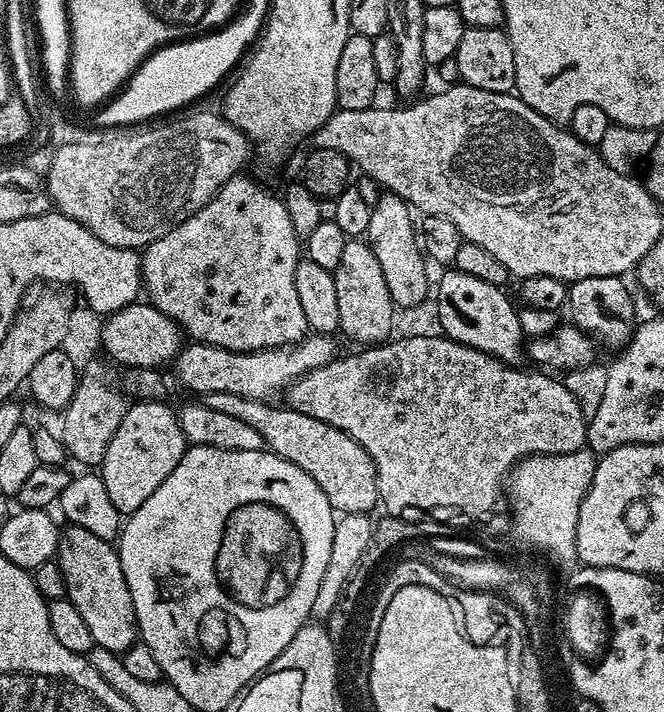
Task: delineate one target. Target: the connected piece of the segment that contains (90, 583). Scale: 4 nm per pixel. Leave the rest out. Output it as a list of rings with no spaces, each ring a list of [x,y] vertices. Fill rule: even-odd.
[[[68,526],[59,533],[54,559],[62,570],[62,578],[66,578],[66,598],[82,614],[95,647],[123,654],[131,644],[137,643],[134,602],[130,598],[130,586],[126,586],[126,574],[122,574],[119,551],[109,541],[94,538],[90,530]]]

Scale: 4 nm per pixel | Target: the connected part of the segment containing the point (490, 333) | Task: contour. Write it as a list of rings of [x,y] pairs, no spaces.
[[[455,270],[445,272],[448,273],[434,284],[436,316],[440,319],[439,331],[449,340],[488,352],[503,364],[519,365],[526,356],[526,337],[520,325],[517,305],[512,305],[507,291],[490,286],[490,282],[481,282],[470,274]]]

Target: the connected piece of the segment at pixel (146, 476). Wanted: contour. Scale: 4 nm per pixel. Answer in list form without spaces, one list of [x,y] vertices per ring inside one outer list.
[[[138,400],[129,403],[126,414],[122,418],[122,426],[110,438],[110,446],[106,446],[106,458],[98,465],[98,474],[102,482],[106,482],[106,490],[110,494],[110,502],[118,506],[121,514],[131,514],[166,482],[166,477],[174,471],[174,466],[182,462],[182,454],[189,448],[189,442],[182,434],[180,417],[164,400]]]

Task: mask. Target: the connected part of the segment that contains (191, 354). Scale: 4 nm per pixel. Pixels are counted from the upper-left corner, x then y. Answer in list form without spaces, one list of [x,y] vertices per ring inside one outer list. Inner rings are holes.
[[[309,334],[296,344],[281,348],[267,348],[257,352],[235,352],[209,344],[195,342],[181,347],[176,354],[174,369],[176,376],[192,392],[201,397],[206,394],[238,394],[242,398],[252,398],[265,402],[275,401],[276,392],[283,393],[302,374],[318,366],[326,366],[337,355],[336,344],[328,336]]]

